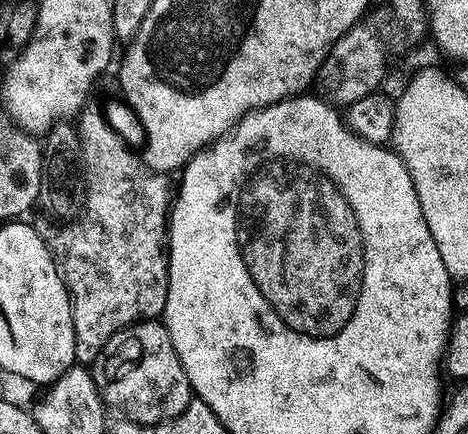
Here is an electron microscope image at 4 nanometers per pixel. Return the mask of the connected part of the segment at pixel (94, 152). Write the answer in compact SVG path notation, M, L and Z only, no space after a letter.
M89 100L84 103L78 115L78 133L80 135L80 148L82 151L82 173L86 179L86 193L84 205L78 220L71 223L72 228L68 232L68 239L64 242L60 254L58 250L58 265L60 274L64 278L64 286L68 289L68 298L72 301L72 319L74 320L74 352L76 362L80 364L91 364L96 361L102 352L104 345L122 328L134 325L135 322L145 320L156 320L163 315L166 296L168 295L168 255L166 253L166 231L170 221L170 194L168 198L168 182L163 173L151 170L144 163L143 157L135 149L132 149L122 140L114 128L110 126L105 118L105 111L100 106L96 107L95 101Z

